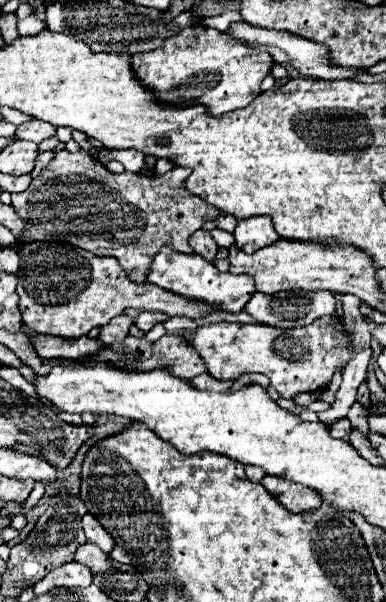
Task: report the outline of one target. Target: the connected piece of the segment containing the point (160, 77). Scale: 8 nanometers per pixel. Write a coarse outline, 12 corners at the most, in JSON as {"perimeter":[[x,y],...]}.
{"perimeter":[[190,26],[132,54],[160,104],[248,106],[272,68],[228,34]]}

